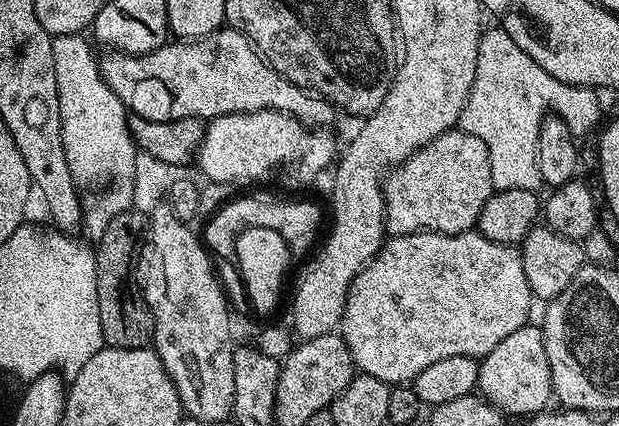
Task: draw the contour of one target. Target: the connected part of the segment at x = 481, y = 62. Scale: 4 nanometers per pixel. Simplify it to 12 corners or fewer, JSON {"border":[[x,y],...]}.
{"border":[[502,27],[480,35],[457,124],[494,191],[536,191],[551,111],[581,138],[598,91],[557,80]]}

